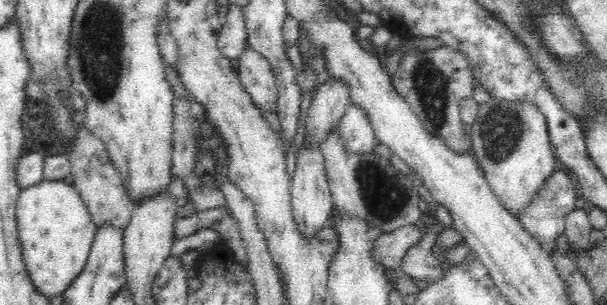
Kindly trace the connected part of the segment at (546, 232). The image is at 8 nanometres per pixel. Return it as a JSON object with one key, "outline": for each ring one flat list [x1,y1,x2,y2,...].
{"outline":[[553,170,546,177,546,182,538,188,538,192,532,196,532,202,519,212,517,219,526,232,529,232,541,245,555,246,555,240,564,232,566,217,575,209,576,199,571,178,562,170]]}

